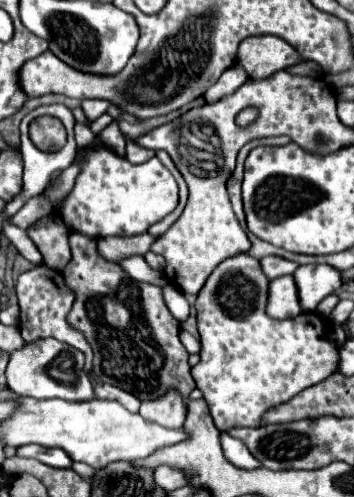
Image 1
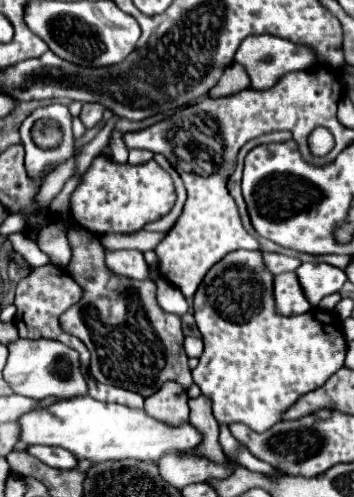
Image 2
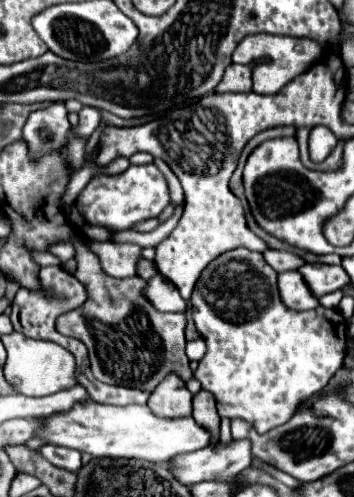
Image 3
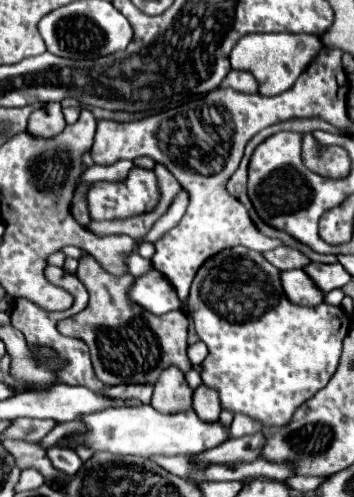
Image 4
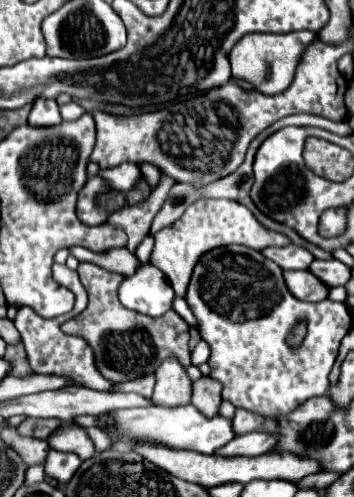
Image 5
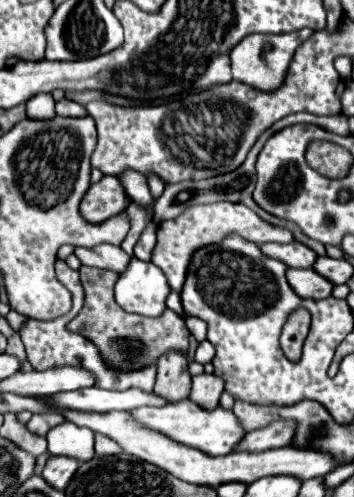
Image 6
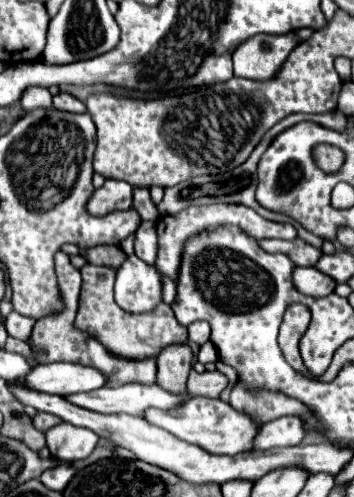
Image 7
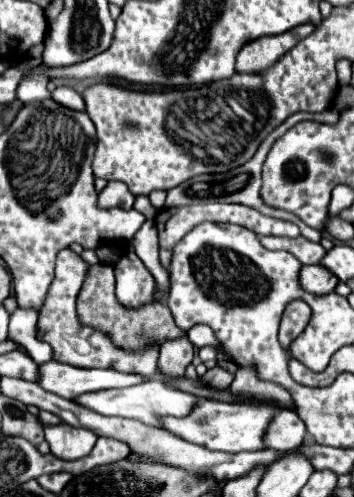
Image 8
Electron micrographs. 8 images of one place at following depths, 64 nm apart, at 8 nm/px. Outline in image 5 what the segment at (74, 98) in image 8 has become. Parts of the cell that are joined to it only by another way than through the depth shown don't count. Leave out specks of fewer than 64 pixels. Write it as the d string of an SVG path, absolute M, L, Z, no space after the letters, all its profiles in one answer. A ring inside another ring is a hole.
M70 102L70 104L60 106L60 112L62 112L62 118L64 118L66 122L72 122L72 120L76 120L76 118L82 114L82 106L76 104L76 102Z

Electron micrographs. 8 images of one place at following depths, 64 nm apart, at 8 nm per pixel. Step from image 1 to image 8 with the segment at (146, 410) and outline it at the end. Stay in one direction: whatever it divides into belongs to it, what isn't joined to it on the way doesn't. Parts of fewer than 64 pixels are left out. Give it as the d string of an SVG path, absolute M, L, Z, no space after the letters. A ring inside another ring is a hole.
M184 336L180 340L170 340L168 344L160 346L160 360L158 360L158 370L168 376L168 378L182 378L186 374L188 364L192 362L194 348L190 340Z

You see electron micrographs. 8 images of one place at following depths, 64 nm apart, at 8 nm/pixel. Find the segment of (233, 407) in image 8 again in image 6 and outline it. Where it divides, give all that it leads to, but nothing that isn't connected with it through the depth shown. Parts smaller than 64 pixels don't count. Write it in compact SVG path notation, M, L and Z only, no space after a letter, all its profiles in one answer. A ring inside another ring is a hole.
M182 400L176 404L166 404L160 408L136 408L128 412L134 420L138 420L142 426L156 430L164 436L168 436L170 440L176 440L178 444L186 444L190 448L200 448L204 454L210 456L222 456L222 454L230 454L232 448L240 442L240 438L244 436L242 426L238 424L236 416L230 410L224 408L216 408L212 412L192 404L192 400Z

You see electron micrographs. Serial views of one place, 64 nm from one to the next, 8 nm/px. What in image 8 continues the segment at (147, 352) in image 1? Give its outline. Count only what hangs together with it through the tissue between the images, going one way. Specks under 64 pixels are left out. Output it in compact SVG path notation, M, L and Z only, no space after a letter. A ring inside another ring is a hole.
M94 264L88 268L82 290L78 294L78 320L84 326L96 328L98 332L106 334L118 348L134 352L142 352L150 344L162 344L166 340L186 336L186 332L176 326L174 316L164 302L148 304L148 308L138 310L130 310L118 304L114 296L114 268L110 264Z

